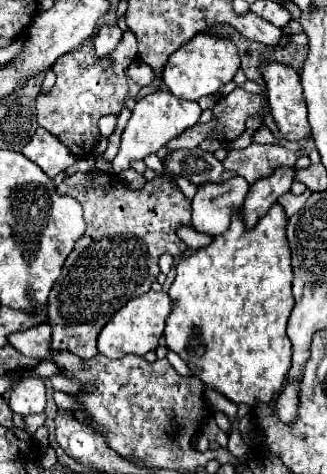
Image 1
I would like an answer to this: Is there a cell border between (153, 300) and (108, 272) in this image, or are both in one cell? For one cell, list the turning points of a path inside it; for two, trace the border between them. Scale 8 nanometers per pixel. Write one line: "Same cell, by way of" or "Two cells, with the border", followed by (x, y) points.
Two cells, with the border (99, 352), (97, 348), (98, 335), (106, 326), (106, 323), (116, 314), (116, 311), (124, 307), (128, 301), (140, 297), (140, 295), (151, 290)

